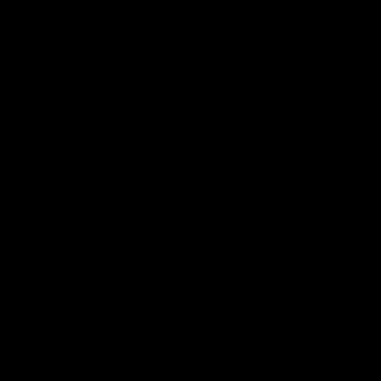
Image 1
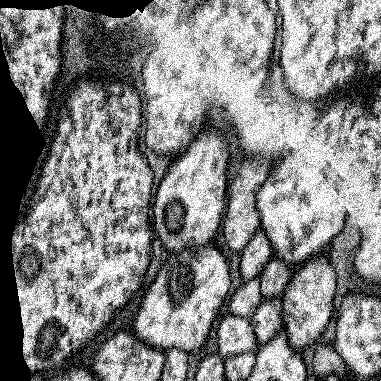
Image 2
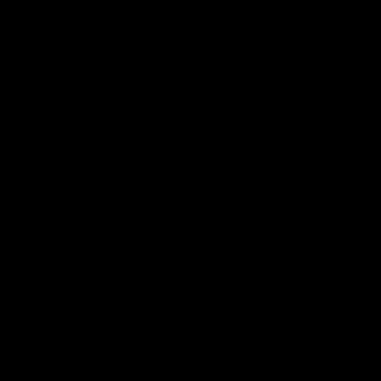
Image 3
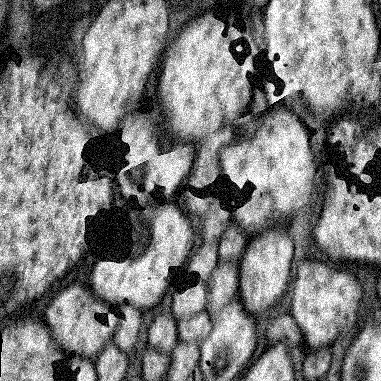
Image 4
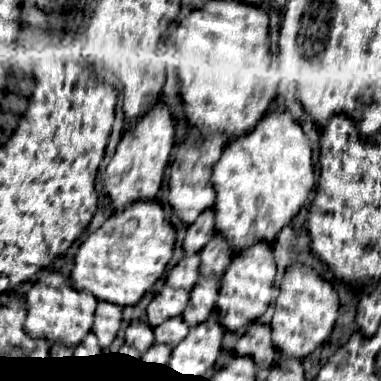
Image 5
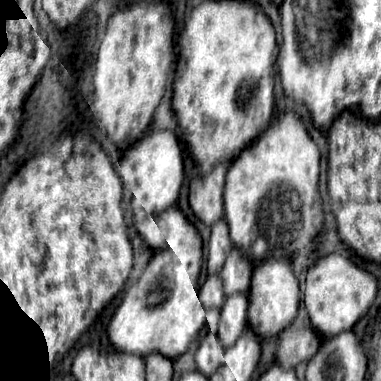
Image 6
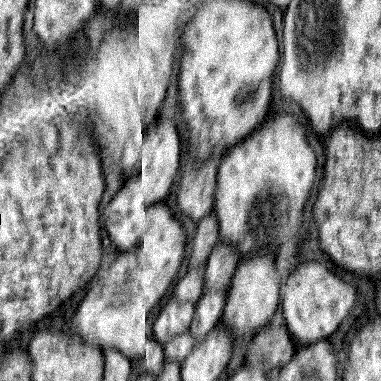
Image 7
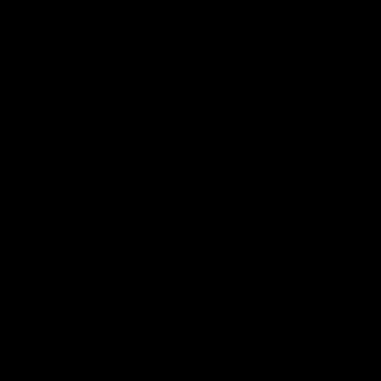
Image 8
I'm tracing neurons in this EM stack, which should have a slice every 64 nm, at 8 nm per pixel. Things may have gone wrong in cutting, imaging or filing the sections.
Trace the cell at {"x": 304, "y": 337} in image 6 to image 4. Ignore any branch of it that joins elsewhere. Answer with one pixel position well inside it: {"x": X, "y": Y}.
{"x": 283, "y": 327}

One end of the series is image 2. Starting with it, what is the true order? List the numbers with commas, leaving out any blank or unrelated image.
2, 4, 5, 7, 6

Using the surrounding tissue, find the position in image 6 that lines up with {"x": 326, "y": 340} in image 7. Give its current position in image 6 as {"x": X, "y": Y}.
{"x": 347, "y": 332}

